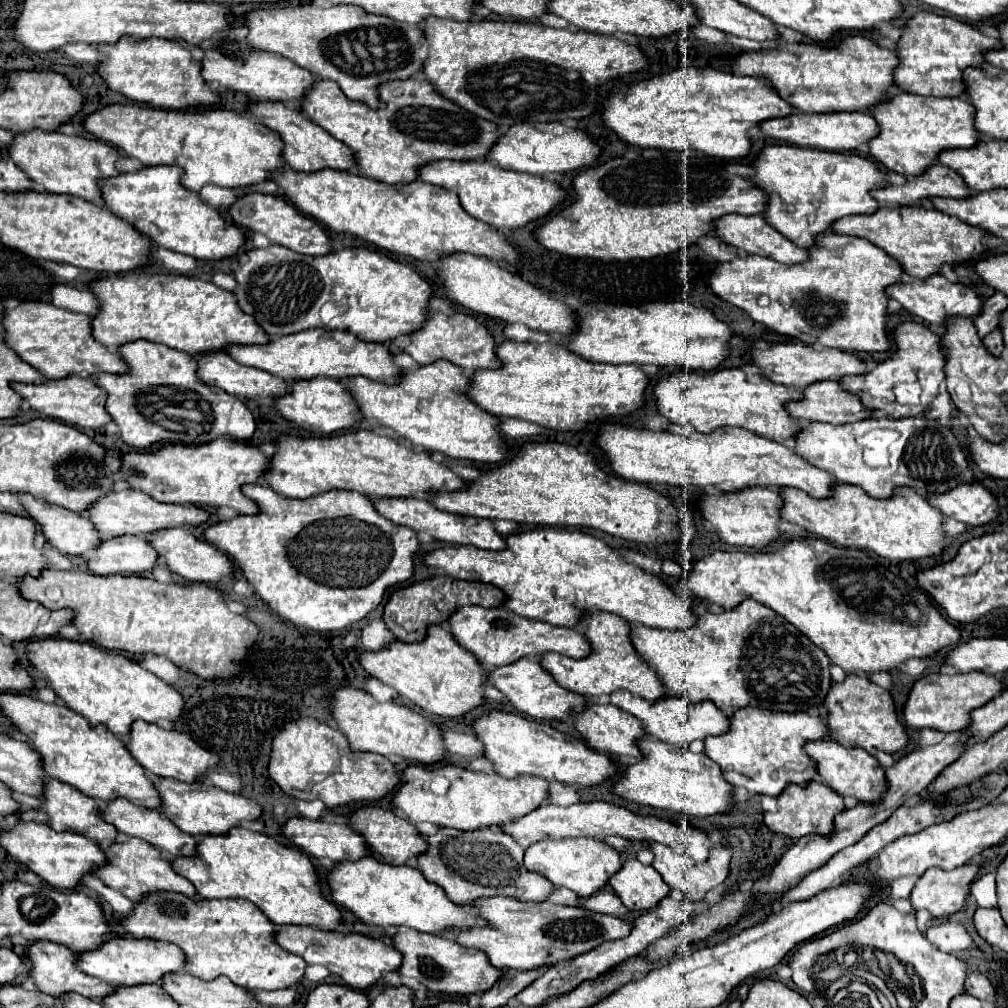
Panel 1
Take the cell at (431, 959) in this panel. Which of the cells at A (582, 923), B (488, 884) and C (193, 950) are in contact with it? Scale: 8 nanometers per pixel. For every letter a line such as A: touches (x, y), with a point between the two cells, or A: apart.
A: touches (477, 949)
B: apart
C: apart

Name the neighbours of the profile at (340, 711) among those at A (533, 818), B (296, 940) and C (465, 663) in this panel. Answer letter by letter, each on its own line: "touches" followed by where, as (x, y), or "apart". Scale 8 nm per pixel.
A: apart
B: apart
C: touches (417, 709)

